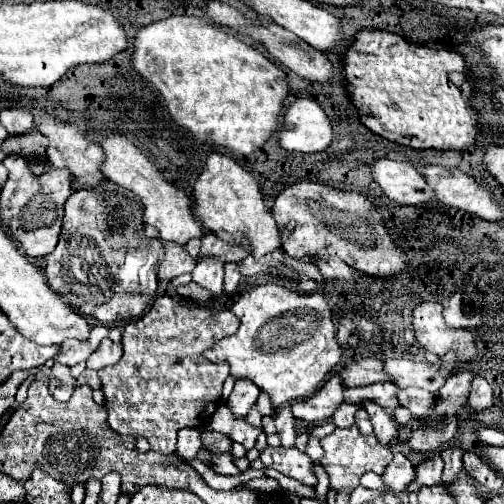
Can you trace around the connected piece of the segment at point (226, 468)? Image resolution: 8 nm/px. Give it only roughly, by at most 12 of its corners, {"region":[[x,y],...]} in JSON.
{"region":[[229,452],[211,454],[217,474],[237,474]]}

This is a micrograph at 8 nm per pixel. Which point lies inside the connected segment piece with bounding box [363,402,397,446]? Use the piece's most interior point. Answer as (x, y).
(384, 428)

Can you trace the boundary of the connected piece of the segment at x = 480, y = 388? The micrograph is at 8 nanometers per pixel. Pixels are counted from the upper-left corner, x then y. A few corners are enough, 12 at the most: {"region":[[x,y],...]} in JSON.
{"region":[[475,376],[467,396],[469,414],[493,404],[491,384]]}

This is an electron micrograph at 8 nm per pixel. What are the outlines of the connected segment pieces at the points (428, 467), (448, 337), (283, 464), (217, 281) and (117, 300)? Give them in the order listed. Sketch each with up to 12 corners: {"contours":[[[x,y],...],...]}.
{"contours":[[[433,456],[417,466],[409,494],[441,482],[443,460]],[[441,304],[413,312],[417,342],[459,364],[479,360],[471,332],[447,328]],[[267,446],[261,460],[307,486],[317,484],[311,458],[295,446]],[[203,258],[193,270],[193,282],[213,298],[223,294],[223,264]],[[107,190],[65,206],[45,276],[105,326],[145,314],[163,258],[141,206]]]}

